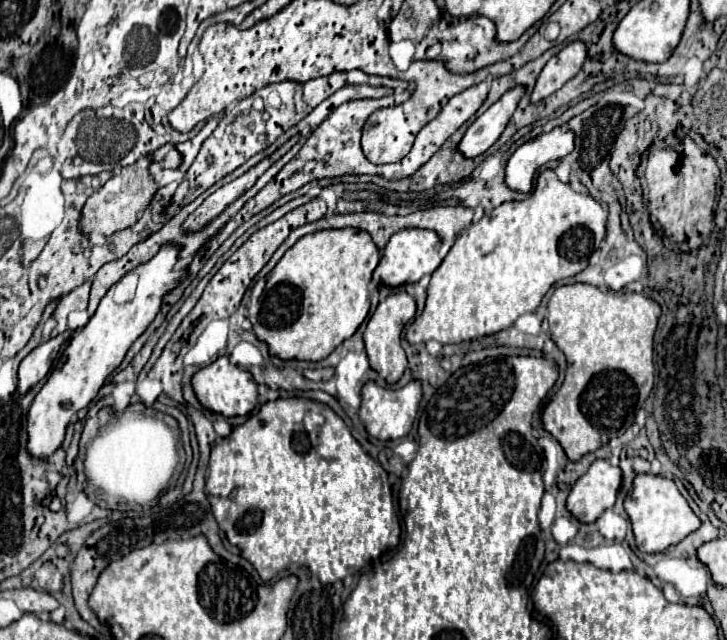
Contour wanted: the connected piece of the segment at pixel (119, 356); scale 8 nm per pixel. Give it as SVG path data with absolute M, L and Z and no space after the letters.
M165 244L155 258L123 276L99 302L93 318L71 338L69 346L61 354L57 366L51 370L47 382L29 408L29 454L37 458L47 458L61 446L71 416L85 408L97 396L107 376L123 362L131 344L149 328L149 324L161 310L163 296L175 290L187 276L185 268L175 268L179 262L179 250L181 246Z

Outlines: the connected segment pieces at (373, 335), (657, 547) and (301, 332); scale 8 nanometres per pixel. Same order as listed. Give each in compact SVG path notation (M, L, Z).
M401 290L401 292L387 296L377 306L377 310L373 312L373 316L367 322L363 338L365 338L365 350L369 356L369 364L387 384L395 384L407 368L407 356L401 346L401 330L413 316L415 316L415 300L405 290Z
M637 474L633 480L633 488L627 494L623 506L631 518L639 552L665 552L667 546L679 544L685 536L689 536L701 524L695 512L689 508L687 500L679 494L675 482L663 476Z
M357 228L321 230L303 236L291 246L277 266L265 278L263 296L249 306L247 318L253 324L255 336L267 344L269 354L281 360L309 360L327 358L345 338L351 338L370 310L368 284L375 266L379 264L379 248L371 236Z

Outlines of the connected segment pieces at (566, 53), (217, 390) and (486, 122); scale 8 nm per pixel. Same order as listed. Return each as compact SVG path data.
M575 40L569 42L559 54L555 54L543 68L543 72L537 78L537 86L533 90L531 100L539 102L547 96L551 96L553 92L557 92L567 80L571 80L581 66L585 64L585 42Z
M219 356L213 364L201 368L193 376L193 392L201 406L211 412L217 412L225 418L245 416L245 402L249 402L249 410L257 406L257 384L247 370L241 370L229 362L229 356Z
M515 86L513 90L505 92L489 110L485 110L465 132L459 150L467 156L467 158L475 158L479 154L483 154L489 146L493 146L493 142L501 136L501 132L505 130L509 118L513 116L513 110L517 108L517 102L521 100L521 96L525 94L525 90L521 90L521 86Z

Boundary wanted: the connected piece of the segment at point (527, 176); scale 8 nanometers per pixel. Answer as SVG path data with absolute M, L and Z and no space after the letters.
M553 128L547 134L539 134L537 138L521 144L505 166L505 184L517 192L529 192L533 186L533 178L537 168L547 164L549 160L559 160L573 150L575 134L571 130Z

